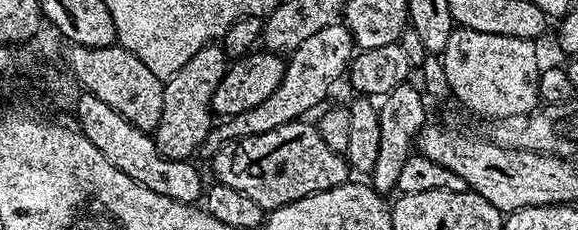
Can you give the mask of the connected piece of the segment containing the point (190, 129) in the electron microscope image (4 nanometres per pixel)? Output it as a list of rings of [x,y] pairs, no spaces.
[[[218,43],[206,44],[177,74],[166,77],[163,93],[165,106],[161,109],[161,122],[157,122],[153,133],[155,146],[164,160],[186,160],[198,153],[213,127],[211,99],[227,72],[229,58]]]

